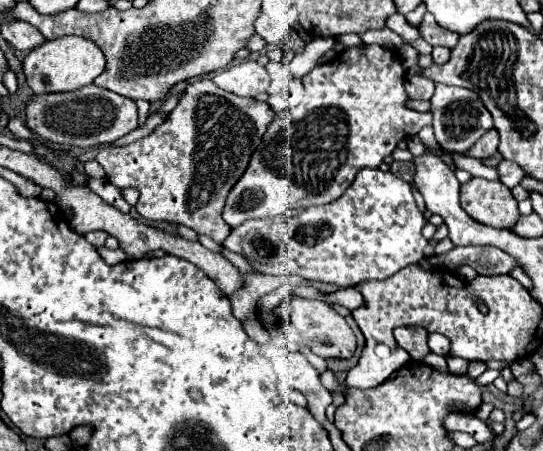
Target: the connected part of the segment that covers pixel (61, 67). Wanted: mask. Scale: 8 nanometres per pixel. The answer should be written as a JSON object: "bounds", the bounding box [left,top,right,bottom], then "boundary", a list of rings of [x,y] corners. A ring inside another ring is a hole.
{"bounds":[24,35,104,93],"boundary":[[[66,35],[60,39],[44,41],[44,45],[32,49],[24,59],[26,81],[34,93],[60,93],[60,91],[76,91],[90,85],[104,71],[104,53],[94,41],[86,37]]]}

